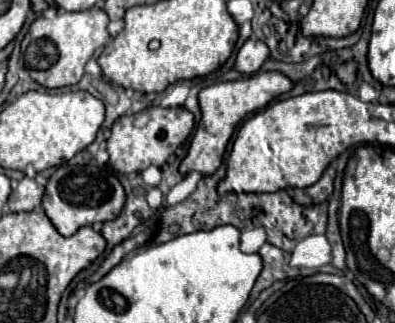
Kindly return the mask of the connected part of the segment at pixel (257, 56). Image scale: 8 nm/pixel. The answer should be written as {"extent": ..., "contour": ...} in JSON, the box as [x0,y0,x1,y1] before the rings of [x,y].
{"extent":[235,38,269,74],"contour":[[[249,38],[237,54],[235,70],[241,74],[255,74],[267,58],[269,58],[269,48],[265,46],[265,42],[257,38]]]}

